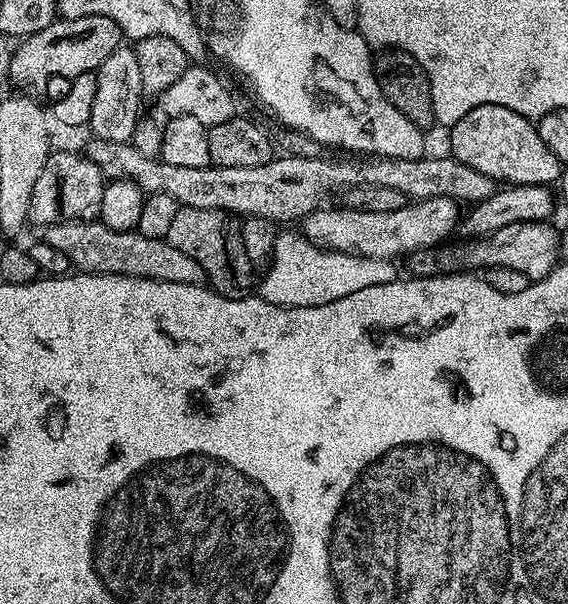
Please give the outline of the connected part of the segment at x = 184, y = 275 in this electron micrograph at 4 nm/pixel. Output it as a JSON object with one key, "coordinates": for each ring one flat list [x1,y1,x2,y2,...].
{"coordinates":[[101,220,57,222,45,227,44,241,64,252,71,267,83,274,119,274,129,278,151,278,172,284,200,286,206,282,206,273,192,256,172,248,165,238,153,238,139,234,137,230,113,230]]}

